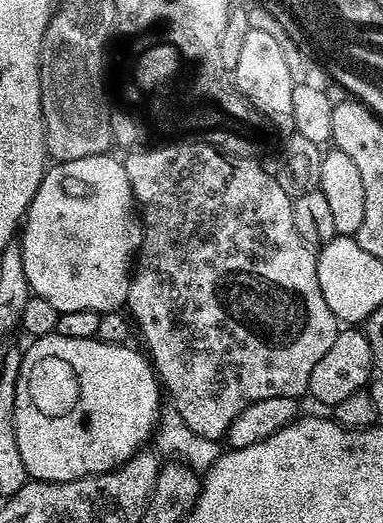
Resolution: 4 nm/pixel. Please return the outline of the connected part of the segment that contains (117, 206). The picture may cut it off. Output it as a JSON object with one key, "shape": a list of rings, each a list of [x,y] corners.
{"shape":[[[102,154],[100,156],[88,156],[87,158],[75,158],[74,160],[62,160],[54,163],[46,171],[39,190],[35,190],[35,198],[31,198],[29,208],[25,212],[23,227],[19,232],[23,274],[27,274],[30,293],[43,298],[46,302],[51,302],[51,306],[55,306],[58,314],[70,312],[71,310],[91,310],[92,312],[103,313],[124,309],[129,299],[131,265],[134,263],[135,257],[141,247],[141,229],[139,212],[135,207],[133,191],[129,188],[129,183],[125,177],[125,165],[120,159],[116,160],[113,154]]]}

